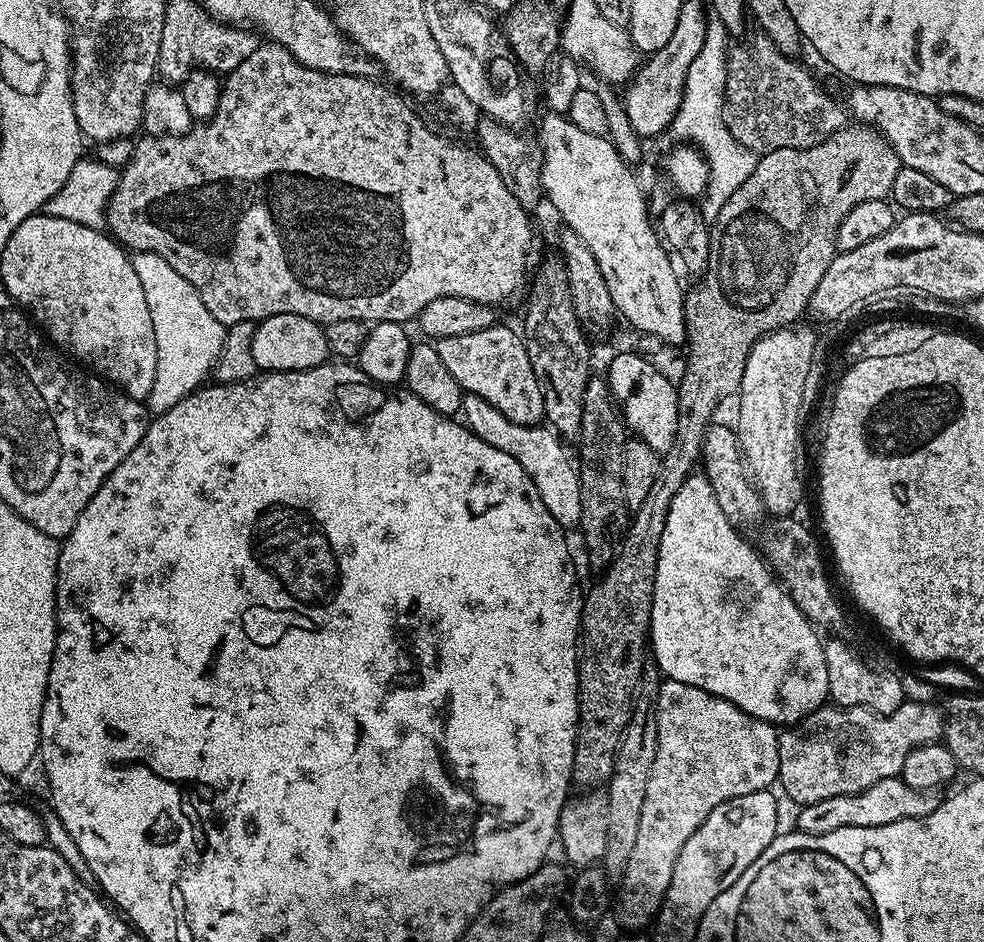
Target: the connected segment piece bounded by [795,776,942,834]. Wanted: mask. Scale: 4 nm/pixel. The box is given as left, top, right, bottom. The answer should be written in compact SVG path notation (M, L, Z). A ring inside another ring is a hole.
M899 776L882 778L861 792L838 794L834 798L822 798L822 802L805 804L799 809L795 827L808 834L828 834L842 826L886 826L886 822L898 822L902 818L922 818L940 805L942 796L939 791L923 792L911 788Z

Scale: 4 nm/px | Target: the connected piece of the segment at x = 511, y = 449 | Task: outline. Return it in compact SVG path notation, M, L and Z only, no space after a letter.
M465 393L461 413L464 422L476 437L510 455L534 482L539 497L546 505L546 510L559 519L563 514L572 514L578 520L581 516L581 482L577 465L566 452L561 437L548 426L526 425L510 422L497 407L491 406L484 398L472 393Z

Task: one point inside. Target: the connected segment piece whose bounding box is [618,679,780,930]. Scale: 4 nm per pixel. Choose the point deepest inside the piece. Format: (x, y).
(709, 750)

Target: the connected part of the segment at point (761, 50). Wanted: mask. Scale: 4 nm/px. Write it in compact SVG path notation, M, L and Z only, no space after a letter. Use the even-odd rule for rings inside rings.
M756 32L748 44L733 45L728 51L728 78L724 91L724 121L734 139L752 152L763 154L776 149L804 149L821 144L845 127L848 116L845 109L827 96L813 74L797 59L777 50L764 33Z

